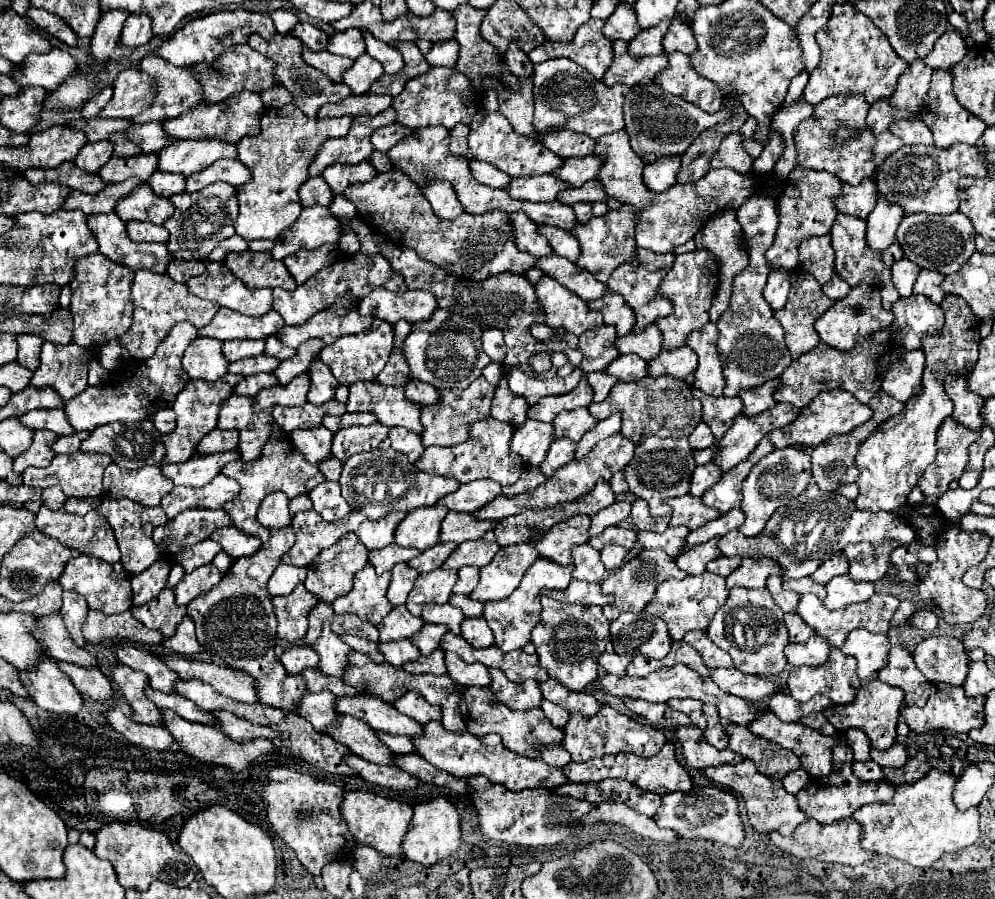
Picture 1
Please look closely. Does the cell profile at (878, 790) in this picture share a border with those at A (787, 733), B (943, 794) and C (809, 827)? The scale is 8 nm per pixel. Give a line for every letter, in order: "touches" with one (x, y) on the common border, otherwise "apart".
A: touches (831, 762)
B: touches (876, 802)
C: touches (829, 823)

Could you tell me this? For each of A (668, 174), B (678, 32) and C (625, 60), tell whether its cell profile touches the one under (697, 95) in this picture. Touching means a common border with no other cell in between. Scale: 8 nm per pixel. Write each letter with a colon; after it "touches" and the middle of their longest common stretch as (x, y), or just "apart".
A: apart
B: touches (678, 51)
C: touches (664, 68)

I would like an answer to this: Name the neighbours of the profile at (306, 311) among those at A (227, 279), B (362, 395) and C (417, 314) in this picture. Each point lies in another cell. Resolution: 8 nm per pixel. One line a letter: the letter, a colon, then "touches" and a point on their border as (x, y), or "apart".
A: touches (272, 299)
B: apart
C: touches (384, 289)

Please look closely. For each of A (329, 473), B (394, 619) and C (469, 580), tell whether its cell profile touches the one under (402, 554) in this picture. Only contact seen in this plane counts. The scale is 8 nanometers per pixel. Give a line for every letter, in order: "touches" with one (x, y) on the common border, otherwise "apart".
A: apart
B: apart
C: apart

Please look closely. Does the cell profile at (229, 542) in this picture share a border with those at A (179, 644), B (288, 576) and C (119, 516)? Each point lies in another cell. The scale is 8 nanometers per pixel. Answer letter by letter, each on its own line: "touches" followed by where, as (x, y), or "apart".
A: apart
B: apart
C: apart

